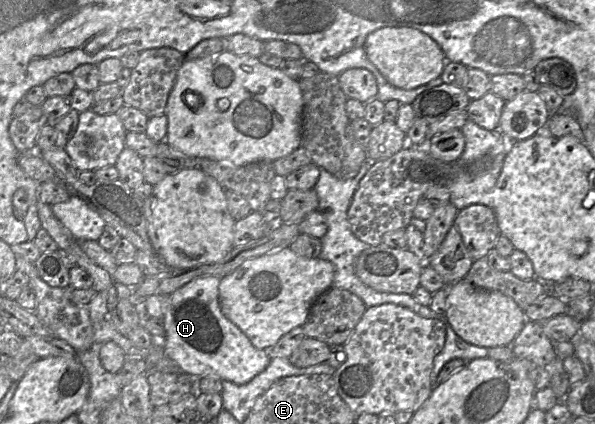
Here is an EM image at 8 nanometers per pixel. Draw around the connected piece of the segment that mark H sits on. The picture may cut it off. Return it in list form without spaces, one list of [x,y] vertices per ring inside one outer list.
[[[208,276],[193,279],[167,296],[163,324],[164,351],[190,377],[218,376],[238,385],[248,383],[270,363],[269,350],[257,349],[248,337],[222,312],[218,287],[220,279]]]

